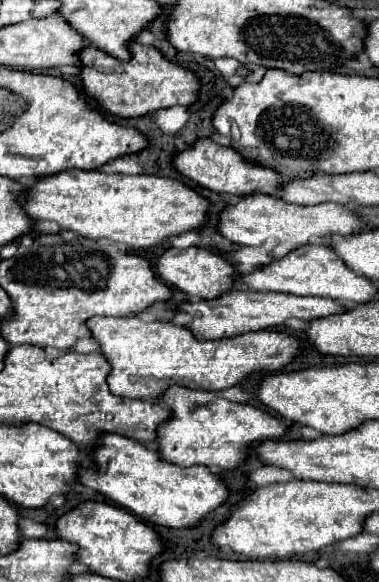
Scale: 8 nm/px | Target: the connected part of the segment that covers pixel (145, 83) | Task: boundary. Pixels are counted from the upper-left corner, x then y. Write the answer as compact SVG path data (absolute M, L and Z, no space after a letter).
M131 43L131 59L119 61L111 55L105 55L97 47L85 47L81 51L81 81L85 87L85 93L95 99L99 105L103 105L111 115L117 117L145 117L159 109L169 109L175 105L189 107L199 99L199 77L191 73L189 69L171 63L163 57L163 53L155 47Z

